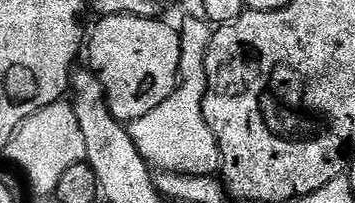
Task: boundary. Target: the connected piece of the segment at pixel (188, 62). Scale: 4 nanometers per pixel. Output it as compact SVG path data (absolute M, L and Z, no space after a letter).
M190 17L180 25L178 86L164 103L160 103L160 107L156 107L156 111L148 111L148 115L129 122L128 128L132 143L136 143L142 158L155 170L208 177L219 172L222 160L218 140L202 114L202 100L208 87L206 52L212 26L209 21L198 17Z

